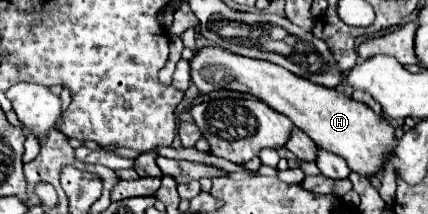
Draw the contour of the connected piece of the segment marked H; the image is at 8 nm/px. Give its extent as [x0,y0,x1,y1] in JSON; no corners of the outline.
[190,47,396,177]

